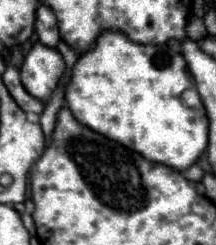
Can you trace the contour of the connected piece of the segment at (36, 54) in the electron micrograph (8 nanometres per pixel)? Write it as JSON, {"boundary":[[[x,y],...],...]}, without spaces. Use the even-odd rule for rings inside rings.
{"boundary":[[[37,42],[25,56],[25,62],[21,66],[21,80],[31,96],[35,96],[41,102],[47,102],[53,90],[57,88],[63,70],[65,62],[61,54]]]}

